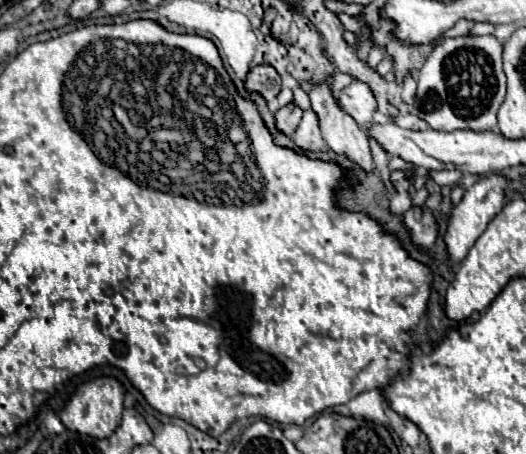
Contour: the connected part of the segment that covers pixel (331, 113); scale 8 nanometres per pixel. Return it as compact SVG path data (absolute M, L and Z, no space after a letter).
M330 78L318 82L318 84L312 84L312 90L310 90L310 102L312 102L312 110L318 114L320 118L320 124L322 124L322 136L328 144L330 150L338 152L338 154L344 154L348 156L350 160L354 160L358 166L362 166L366 172L370 172L374 168L372 164L372 154L370 154L370 144L368 144L368 134L362 126L358 126L354 122L354 118L344 112L334 96L334 92L330 90Z

